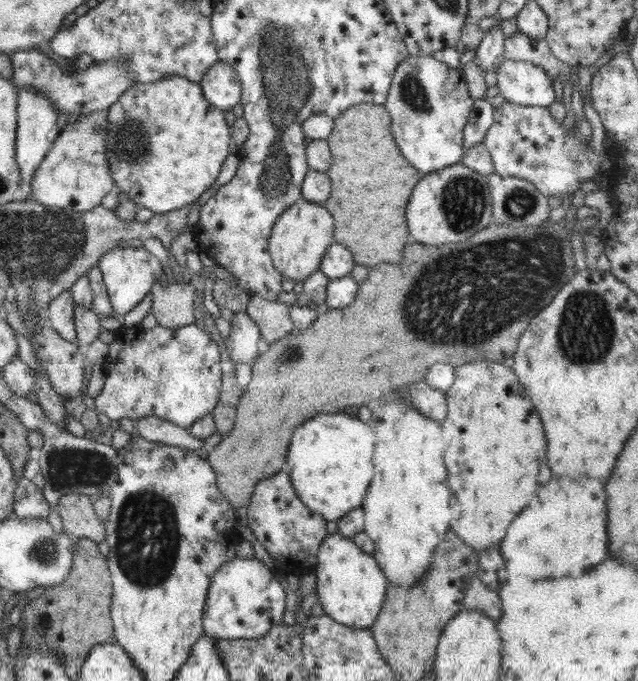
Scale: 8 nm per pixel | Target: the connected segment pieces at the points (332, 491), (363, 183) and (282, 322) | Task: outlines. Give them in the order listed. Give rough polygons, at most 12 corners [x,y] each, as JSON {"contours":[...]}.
{"contours":[[[318,414],[287,454],[298,498],[327,521],[374,476],[368,424]],[[354,105],[327,139],[334,241],[398,264],[422,173],[383,105]],[[252,296],[244,312],[268,343],[296,331],[289,306]]]}

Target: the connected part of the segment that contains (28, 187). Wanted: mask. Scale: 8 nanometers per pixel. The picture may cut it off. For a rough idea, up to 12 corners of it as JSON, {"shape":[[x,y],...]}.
{"shape":[[18,86],[15,160],[20,190],[61,130],[54,102]]}

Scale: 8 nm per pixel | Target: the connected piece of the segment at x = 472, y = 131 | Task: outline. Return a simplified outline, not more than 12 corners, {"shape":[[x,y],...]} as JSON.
{"shape":[[488,98],[474,100],[464,149],[483,143],[493,122]]}

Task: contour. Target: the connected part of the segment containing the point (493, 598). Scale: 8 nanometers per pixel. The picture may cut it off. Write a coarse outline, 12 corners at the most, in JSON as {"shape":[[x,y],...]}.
{"shape":[[471,576],[462,605],[500,620],[498,594]]}

